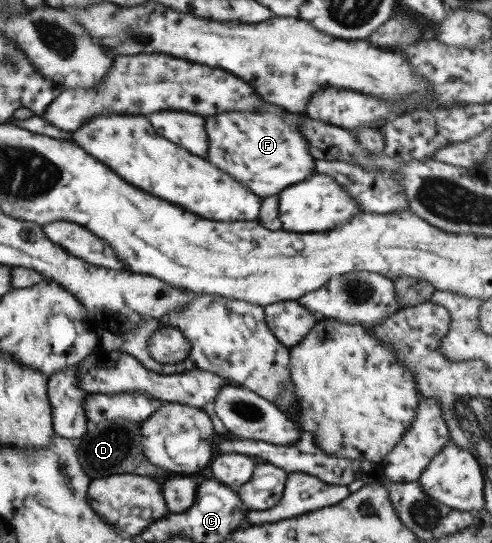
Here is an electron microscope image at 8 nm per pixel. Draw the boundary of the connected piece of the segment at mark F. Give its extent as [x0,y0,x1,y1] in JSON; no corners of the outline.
[204,104,315,197]

